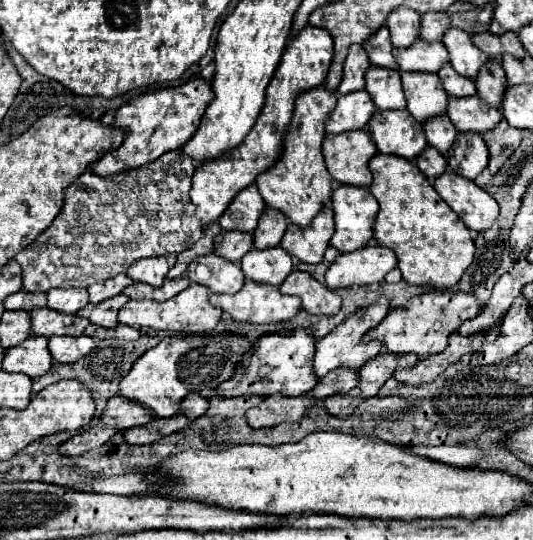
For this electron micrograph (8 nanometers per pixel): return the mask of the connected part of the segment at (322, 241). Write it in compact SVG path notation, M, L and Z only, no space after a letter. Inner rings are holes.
M323 207L309 227L289 225L283 235L281 247L303 263L321 263L333 231L333 209Z

